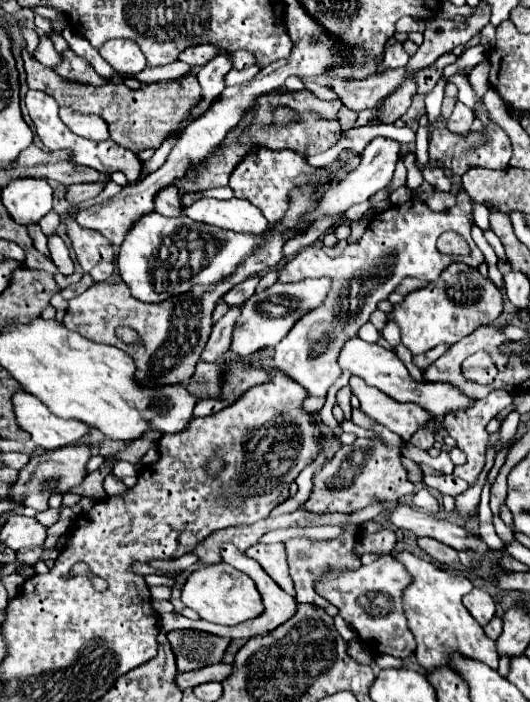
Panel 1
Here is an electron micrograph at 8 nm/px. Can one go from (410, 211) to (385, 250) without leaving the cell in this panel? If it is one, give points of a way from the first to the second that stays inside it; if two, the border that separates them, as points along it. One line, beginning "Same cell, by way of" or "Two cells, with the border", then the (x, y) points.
Same cell, by way of (409, 230)

